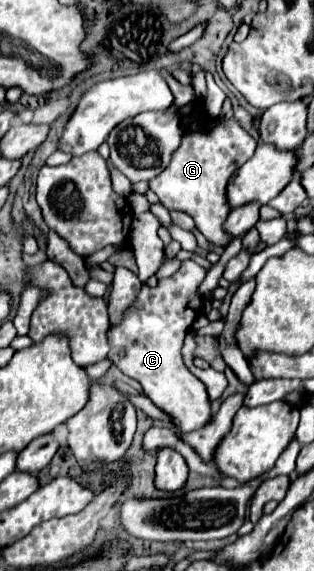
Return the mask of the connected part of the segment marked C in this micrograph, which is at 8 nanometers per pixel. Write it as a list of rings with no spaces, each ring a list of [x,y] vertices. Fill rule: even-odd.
[[[183,260],[181,268],[171,276],[159,280],[155,288],[143,284],[135,302],[123,312],[121,324],[111,326],[109,338],[109,360],[129,378],[137,380],[143,394],[149,396],[161,410],[173,416],[175,424],[183,432],[197,430],[211,418],[209,394],[205,384],[193,376],[181,358],[181,344],[185,332],[197,320],[203,308],[203,296],[199,284],[203,282],[207,270],[193,260]]]

